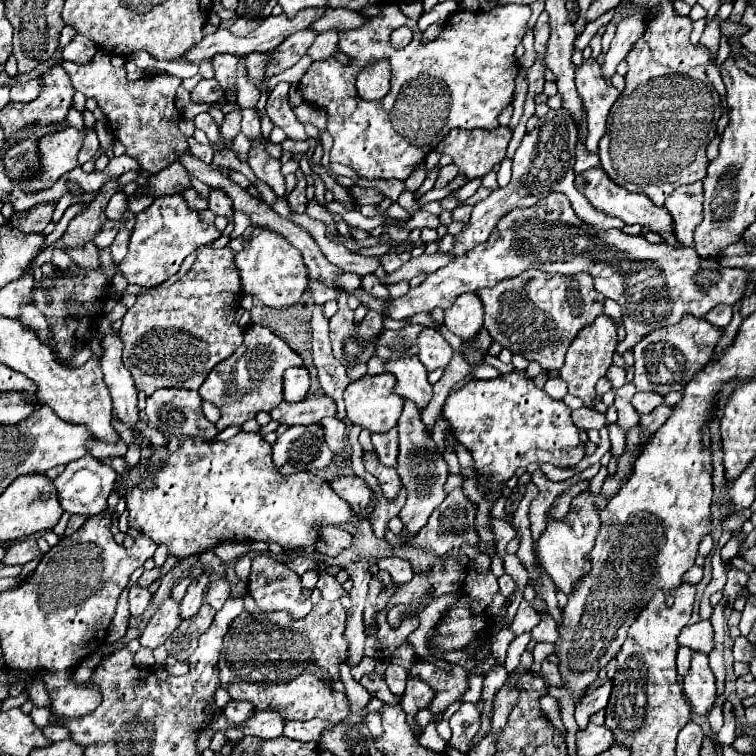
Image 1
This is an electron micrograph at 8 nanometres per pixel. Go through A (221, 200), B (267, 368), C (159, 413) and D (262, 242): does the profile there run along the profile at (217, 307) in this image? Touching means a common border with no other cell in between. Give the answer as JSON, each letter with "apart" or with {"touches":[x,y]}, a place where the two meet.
{"A":"apart","B":{"touches":[224,360]},"C":{"touches":[174,387]},"D":{"touches":[239,275]}}

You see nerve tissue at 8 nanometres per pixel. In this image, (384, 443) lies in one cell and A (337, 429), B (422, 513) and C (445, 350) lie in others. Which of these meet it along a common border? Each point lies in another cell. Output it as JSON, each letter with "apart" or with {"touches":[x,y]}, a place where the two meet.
{"A":"apart","B":{"touches":[398,445]},"C":"apart"}

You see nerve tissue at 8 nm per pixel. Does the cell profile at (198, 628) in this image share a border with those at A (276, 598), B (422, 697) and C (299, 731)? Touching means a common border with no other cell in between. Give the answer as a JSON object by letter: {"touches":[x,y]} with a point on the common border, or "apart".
{"A":"apart","B":"apart","C":"apart"}

